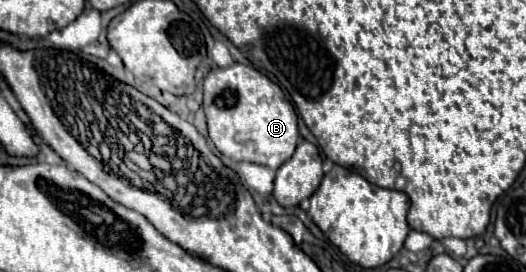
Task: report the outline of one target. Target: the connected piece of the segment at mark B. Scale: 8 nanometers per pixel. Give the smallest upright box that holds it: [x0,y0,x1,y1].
[203,63,297,169]

